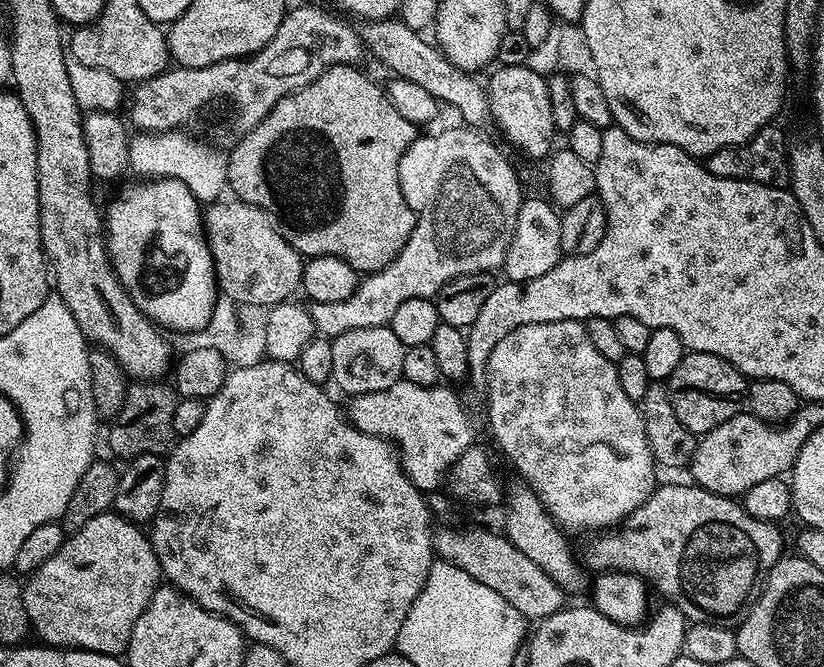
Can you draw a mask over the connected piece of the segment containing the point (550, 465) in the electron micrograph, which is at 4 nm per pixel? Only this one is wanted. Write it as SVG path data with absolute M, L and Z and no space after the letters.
M581 321L542 322L534 326L518 326L518 330L510 330L510 334L506 334L506 338L502 338L502 342L498 342L498 346L494 346L488 359L487 388L488 424L492 427L492 436L496 439L497 446L504 451L505 458L516 467L516 472L520 475L517 477L535 492L536 497L543 502L544 509L552 515L553 520L560 525L561 529L567 530L569 533L595 534L601 530L614 528L635 508L642 506L642 502L646 502L646 498L652 493L654 487L654 481L652 481L654 461L637 401L626 398L622 385L618 383L616 366L606 358L602 358L602 354L598 354L598 350L594 350L594 345L590 343L590 338Z

